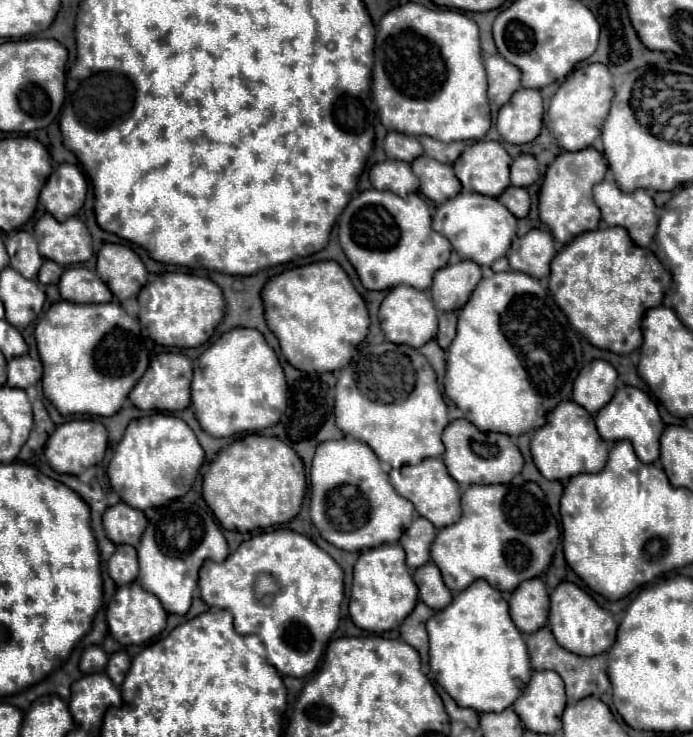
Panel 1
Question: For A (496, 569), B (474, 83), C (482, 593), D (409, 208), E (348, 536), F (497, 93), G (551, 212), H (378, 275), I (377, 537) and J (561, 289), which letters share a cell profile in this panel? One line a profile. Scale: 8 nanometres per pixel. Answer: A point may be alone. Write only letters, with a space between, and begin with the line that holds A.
A
B
C
D H
E I
F
G
J

